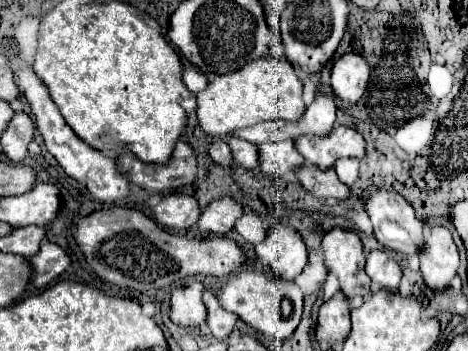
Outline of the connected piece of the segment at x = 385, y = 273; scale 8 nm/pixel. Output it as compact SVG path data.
M373 251L367 255L367 265L365 265L367 275L371 277L371 291L399 291L399 281L401 281L401 267L399 263L383 251Z

